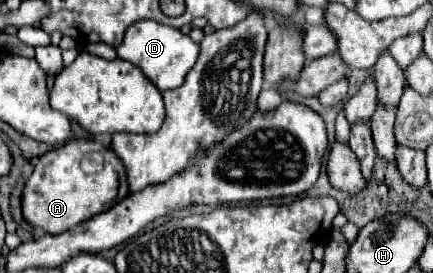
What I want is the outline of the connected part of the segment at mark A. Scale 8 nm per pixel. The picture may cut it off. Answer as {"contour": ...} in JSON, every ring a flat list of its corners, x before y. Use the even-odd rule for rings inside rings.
{"contour":[[69,140,63,146,49,150,39,158,33,174,25,184,23,190,25,220,35,228,45,230,47,234,61,234,81,224,83,220,89,220,95,214,107,212,115,204,119,186,123,182,119,166,123,166,123,162,117,158,117,154,95,140],[91,152,99,152,103,156,103,168,93,174,83,170,83,160]]}

